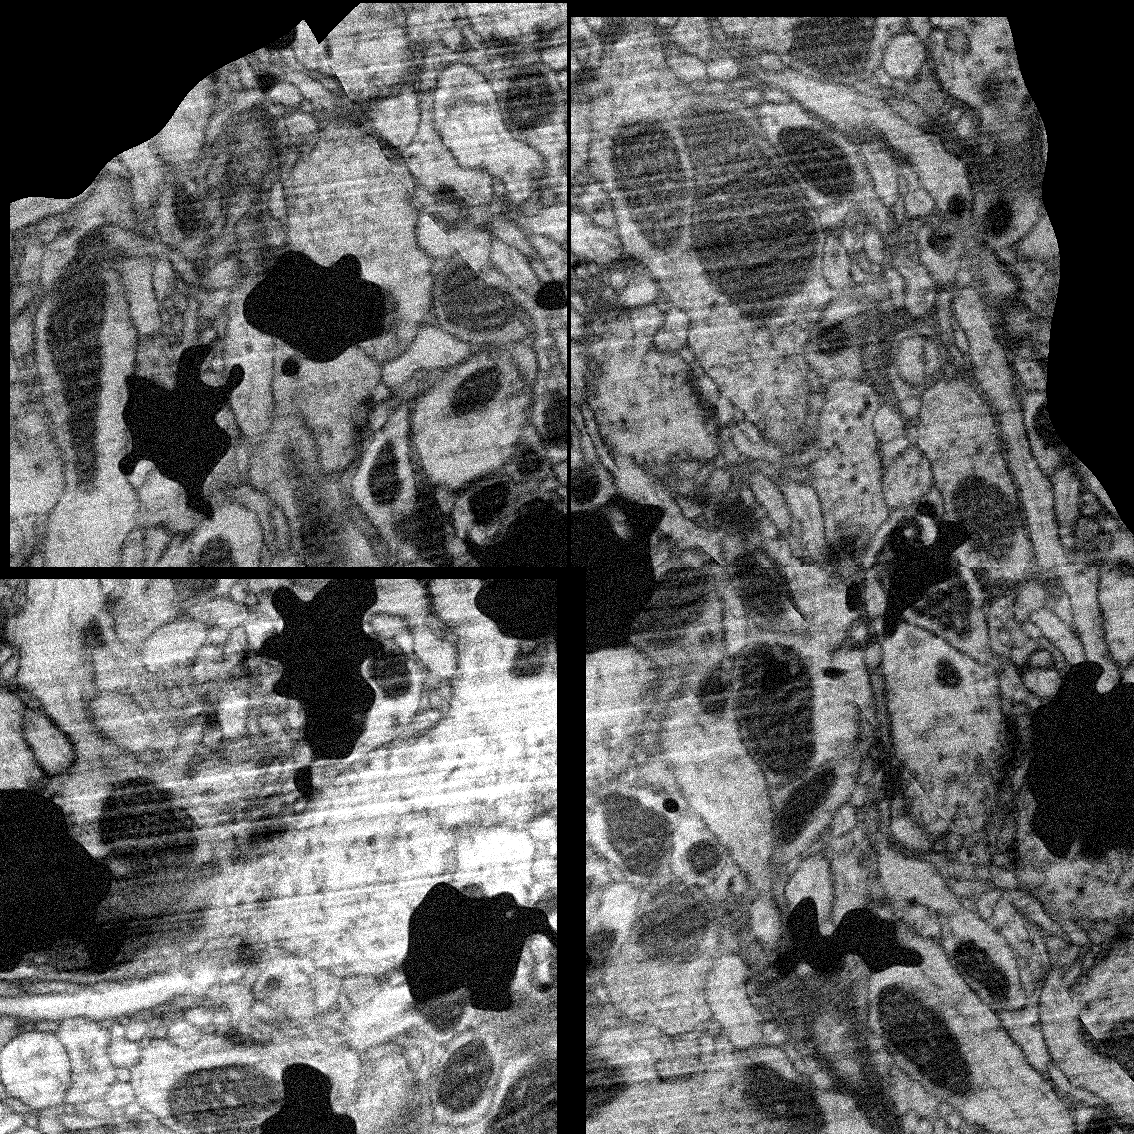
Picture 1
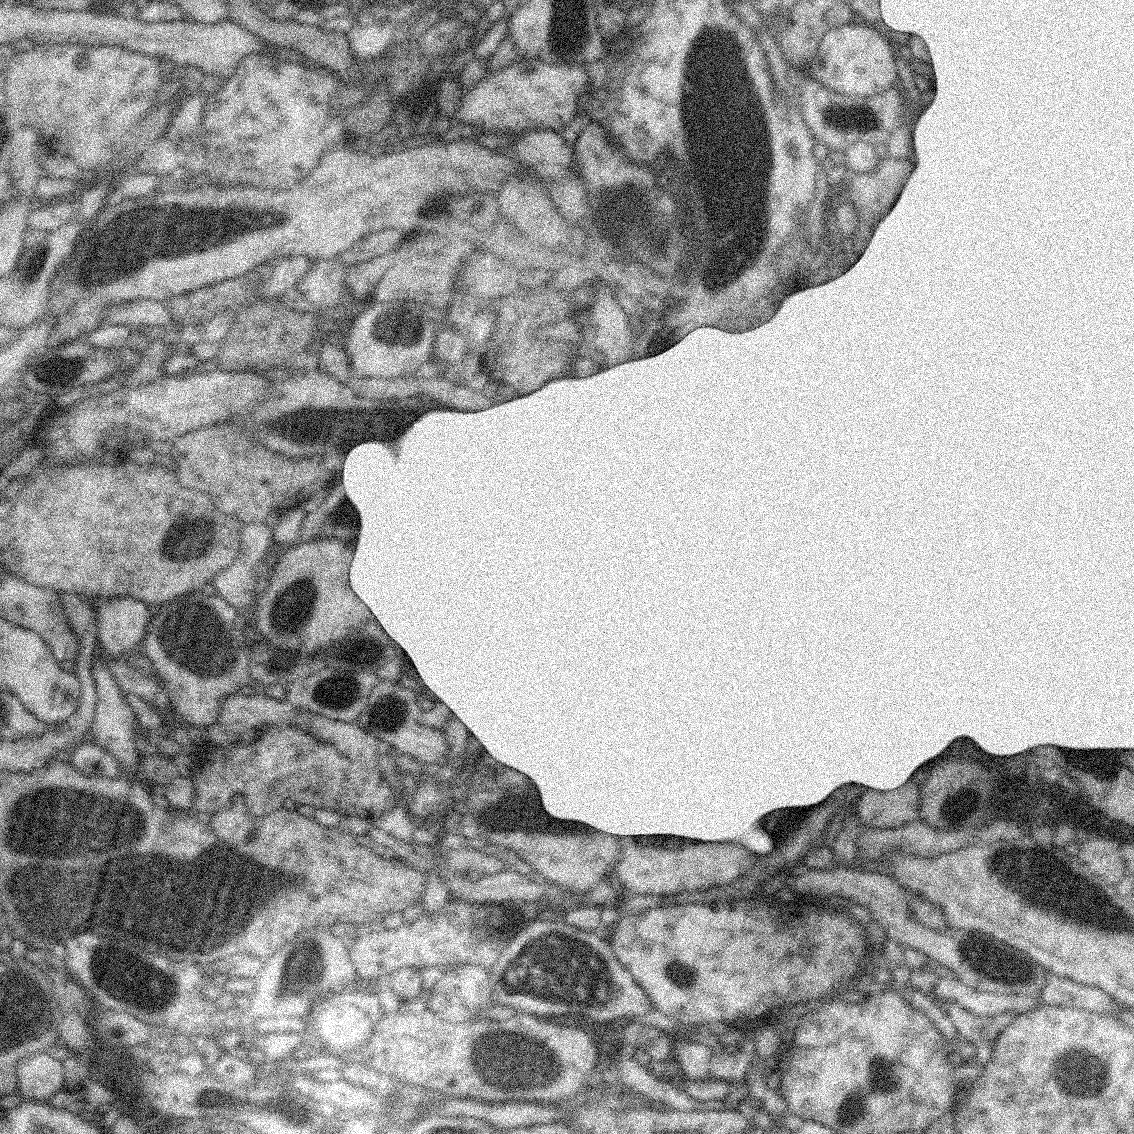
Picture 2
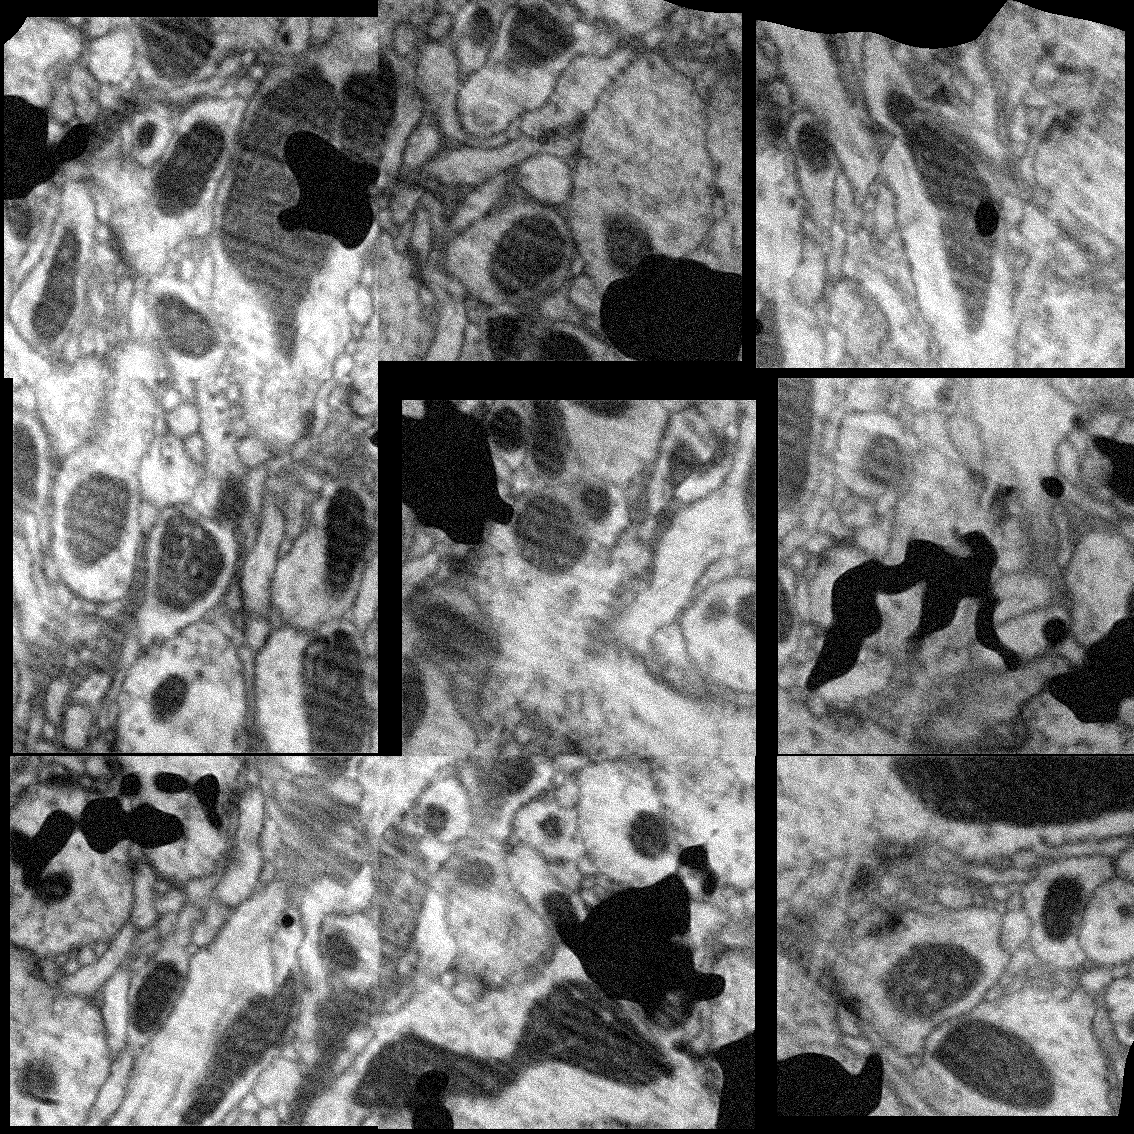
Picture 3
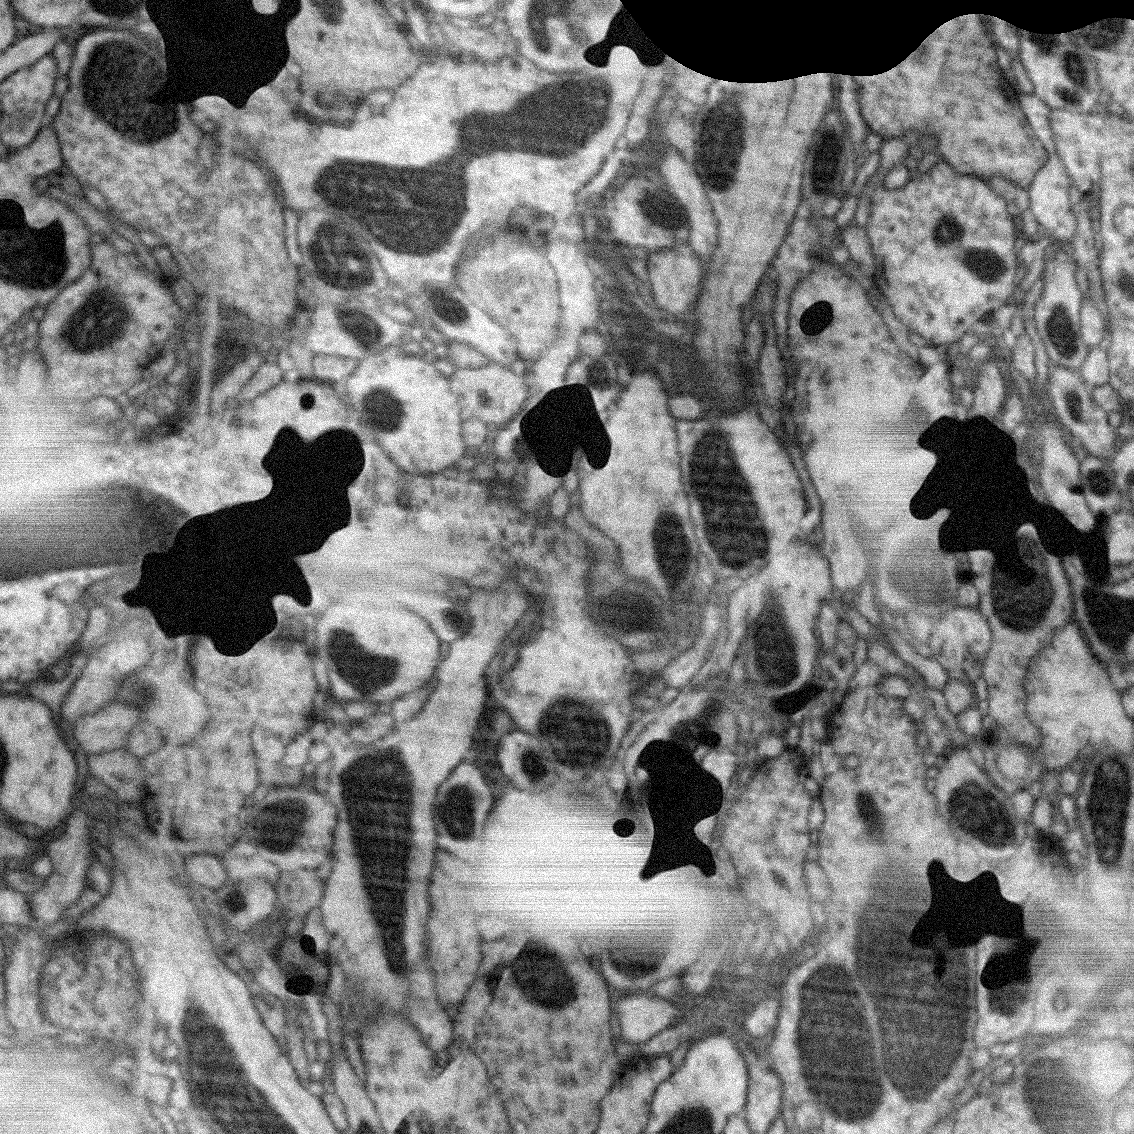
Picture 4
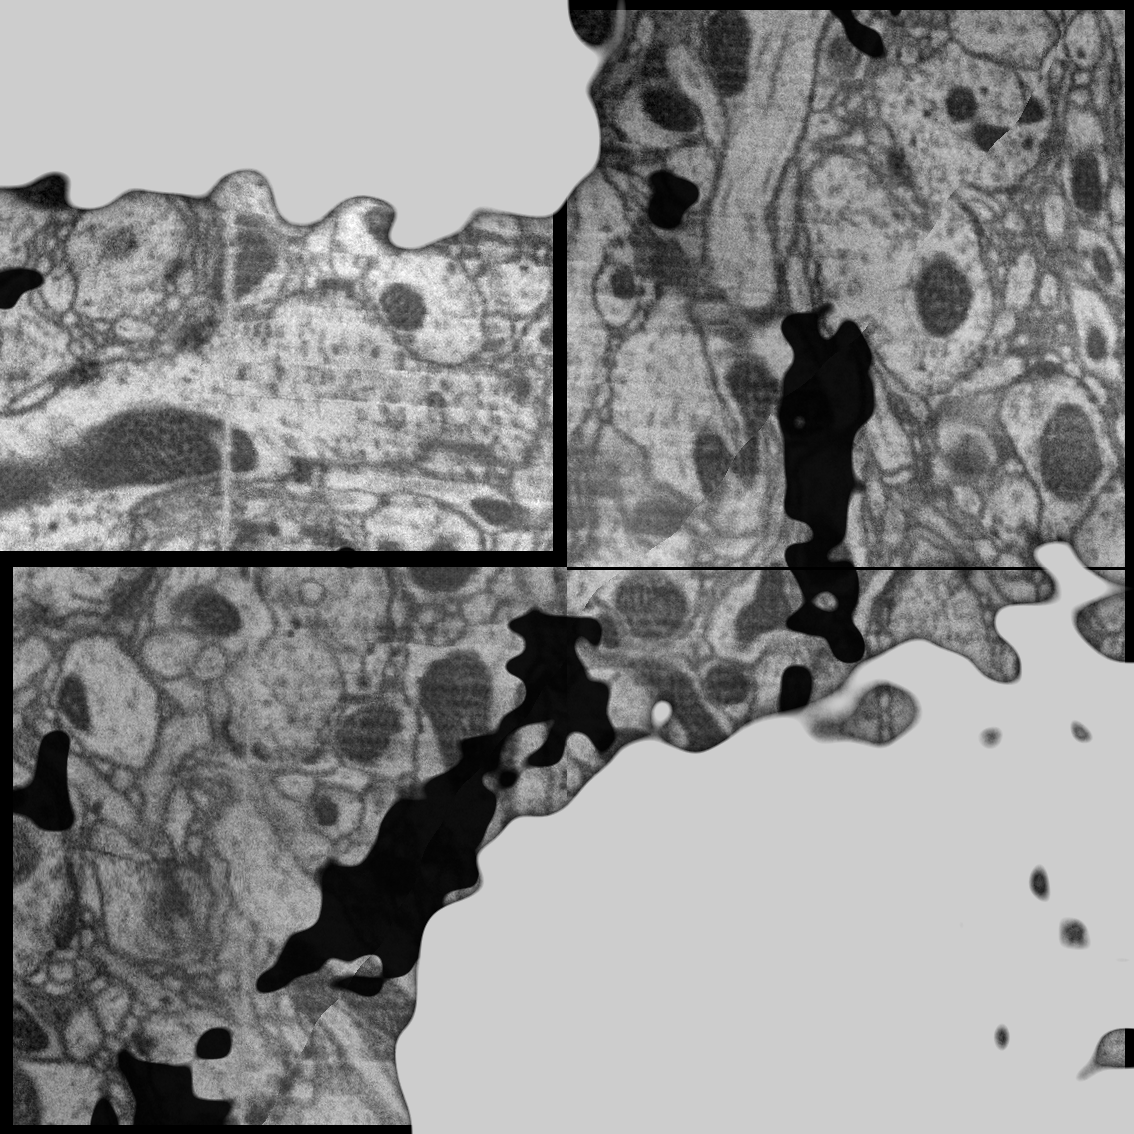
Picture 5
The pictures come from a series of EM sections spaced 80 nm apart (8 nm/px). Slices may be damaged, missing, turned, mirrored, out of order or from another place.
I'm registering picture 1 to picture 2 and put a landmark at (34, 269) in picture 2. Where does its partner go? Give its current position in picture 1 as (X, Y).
(83, 218)

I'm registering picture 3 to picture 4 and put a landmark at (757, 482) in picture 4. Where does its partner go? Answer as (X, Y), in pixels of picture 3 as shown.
(301, 706)

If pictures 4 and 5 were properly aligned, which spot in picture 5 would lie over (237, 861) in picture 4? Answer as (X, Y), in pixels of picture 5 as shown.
(323, 775)

